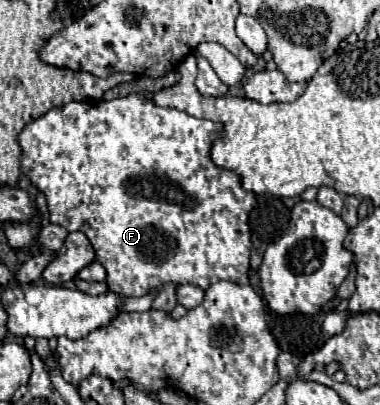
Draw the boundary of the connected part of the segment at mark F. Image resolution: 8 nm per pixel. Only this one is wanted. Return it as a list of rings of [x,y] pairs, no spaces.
[[[129,95],[123,99],[113,101],[99,101],[99,103],[69,103],[59,109],[51,109],[49,113],[33,119],[25,129],[19,133],[21,145],[21,173],[25,173],[31,183],[47,197],[47,207],[51,215],[51,223],[65,227],[67,231],[83,231],[95,249],[95,261],[101,263],[107,271],[107,285],[113,293],[121,297],[143,297],[151,291],[159,293],[167,283],[173,285],[211,285],[217,279],[233,281],[237,285],[249,285],[249,255],[251,255],[251,227],[249,227],[249,213],[257,207],[255,193],[245,191],[239,183],[239,177],[231,171],[219,169],[209,159],[209,147],[213,139],[221,133],[221,125],[213,121],[195,119],[187,113],[169,107],[157,107],[149,101],[147,95]]]

